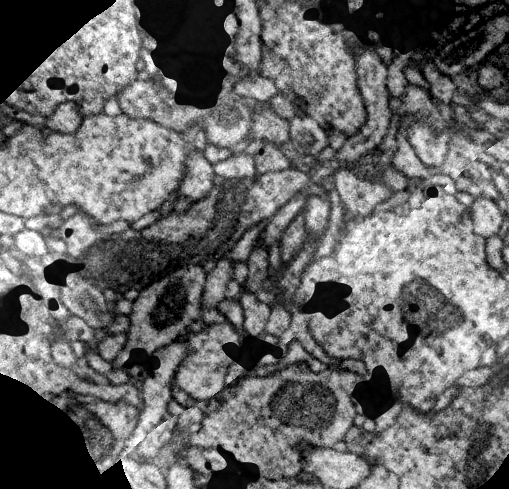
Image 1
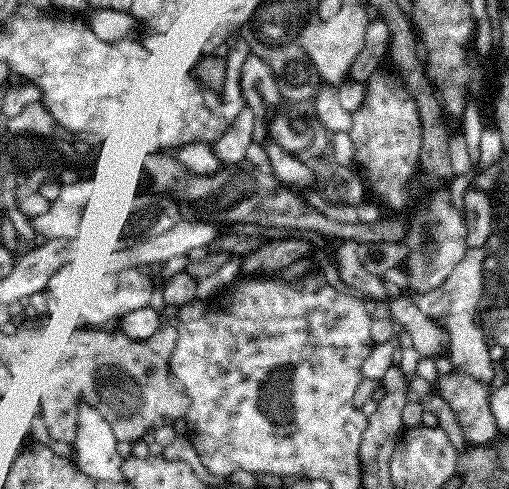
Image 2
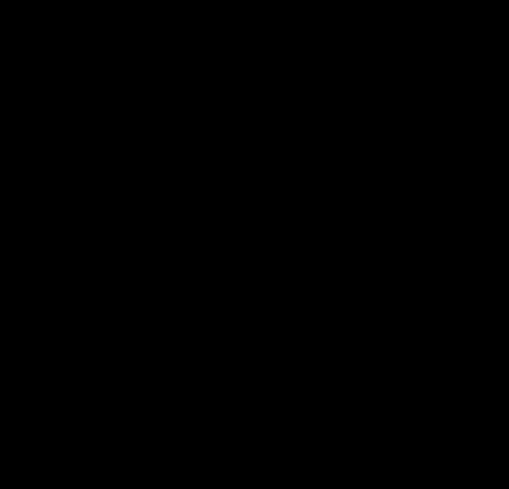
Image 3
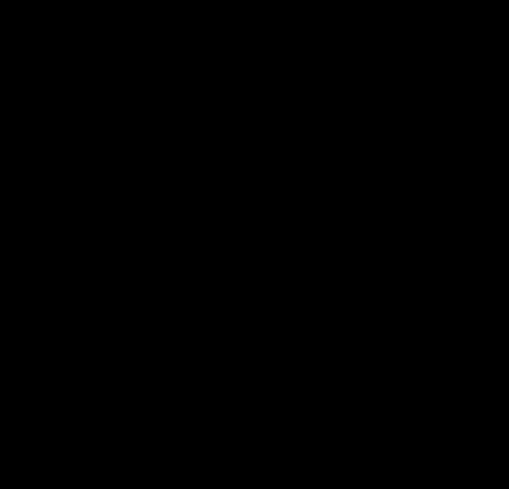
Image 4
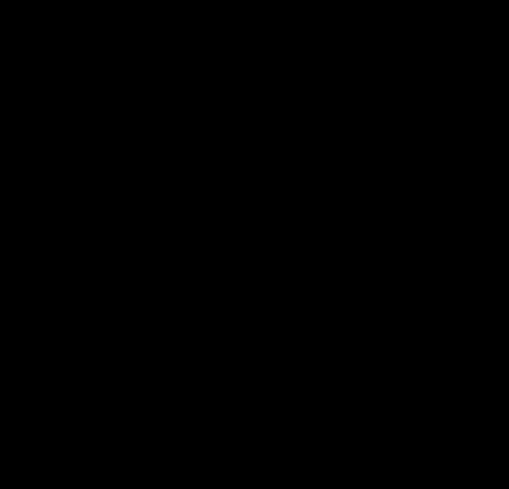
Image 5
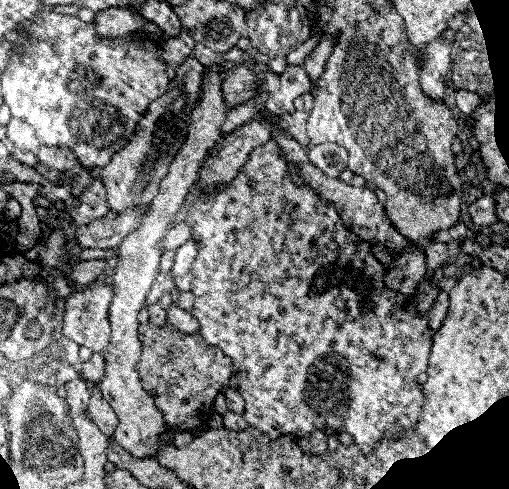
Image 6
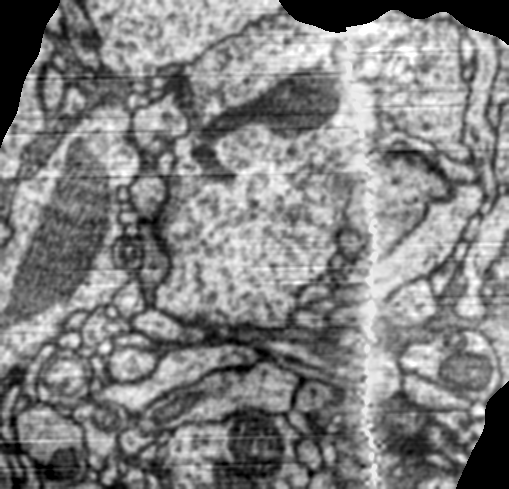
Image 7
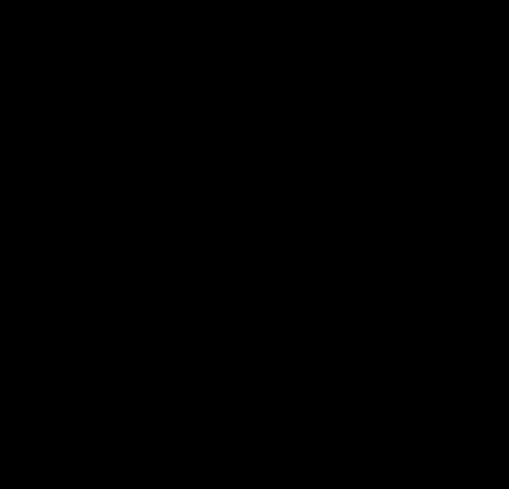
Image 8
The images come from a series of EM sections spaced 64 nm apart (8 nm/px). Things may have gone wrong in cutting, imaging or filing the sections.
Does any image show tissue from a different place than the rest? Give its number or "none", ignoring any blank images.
none

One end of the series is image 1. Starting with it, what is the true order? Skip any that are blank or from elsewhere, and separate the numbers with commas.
1, 2, 6, 7

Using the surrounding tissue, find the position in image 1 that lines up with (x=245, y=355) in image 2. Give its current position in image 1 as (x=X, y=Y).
(x=374, y=297)

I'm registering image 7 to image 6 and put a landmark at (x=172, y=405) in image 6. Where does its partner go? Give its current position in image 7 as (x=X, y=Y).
(x=416, y=184)

